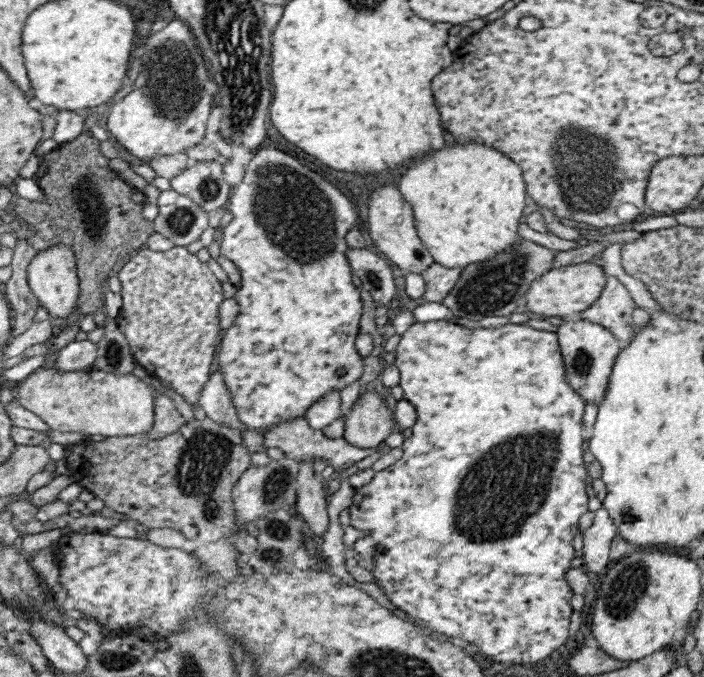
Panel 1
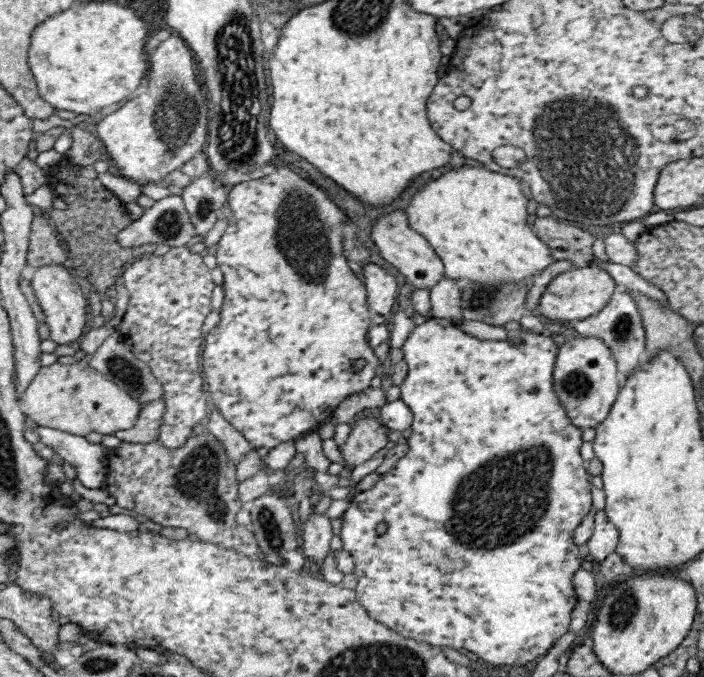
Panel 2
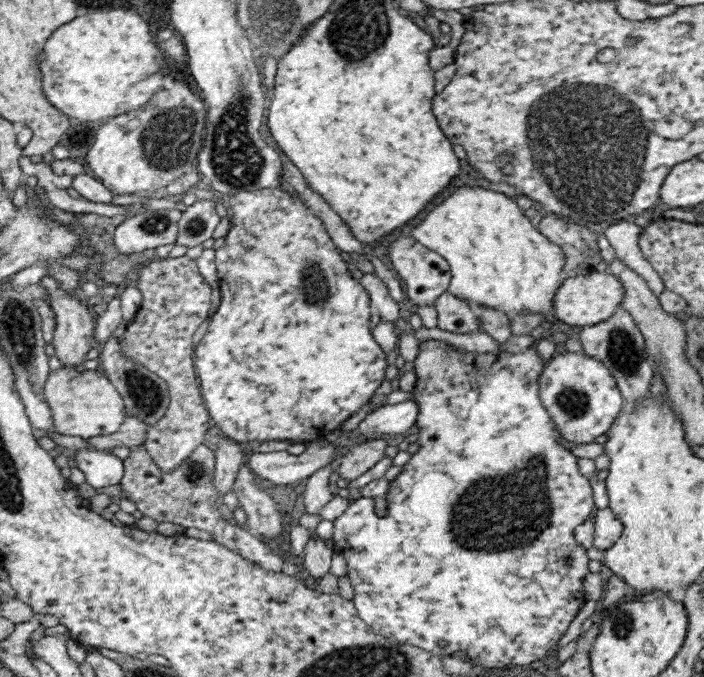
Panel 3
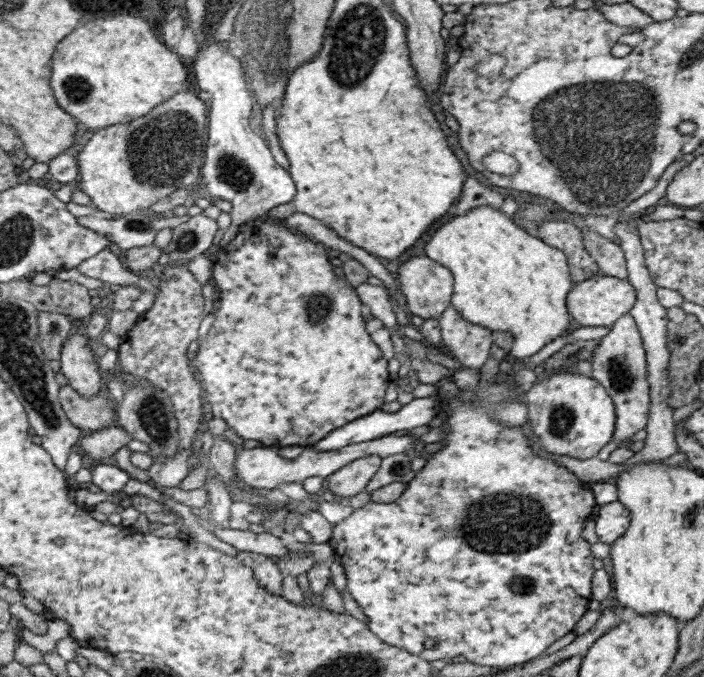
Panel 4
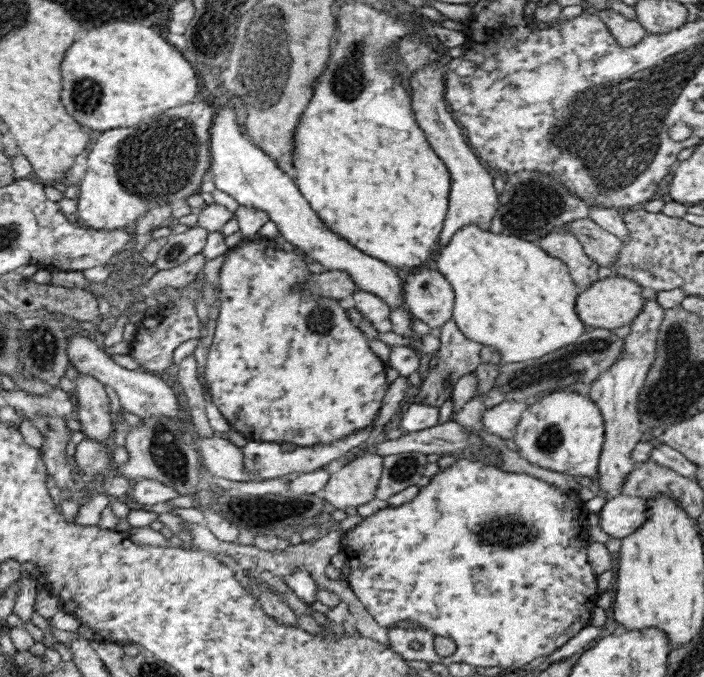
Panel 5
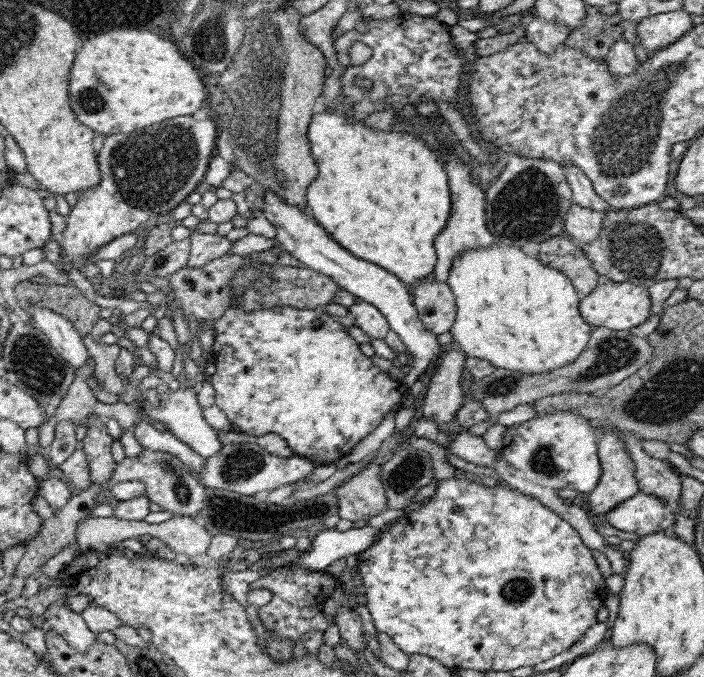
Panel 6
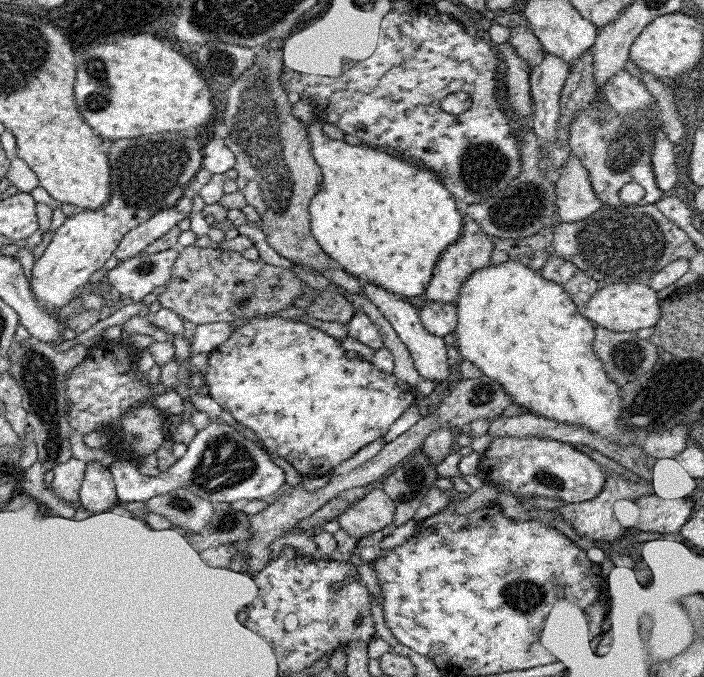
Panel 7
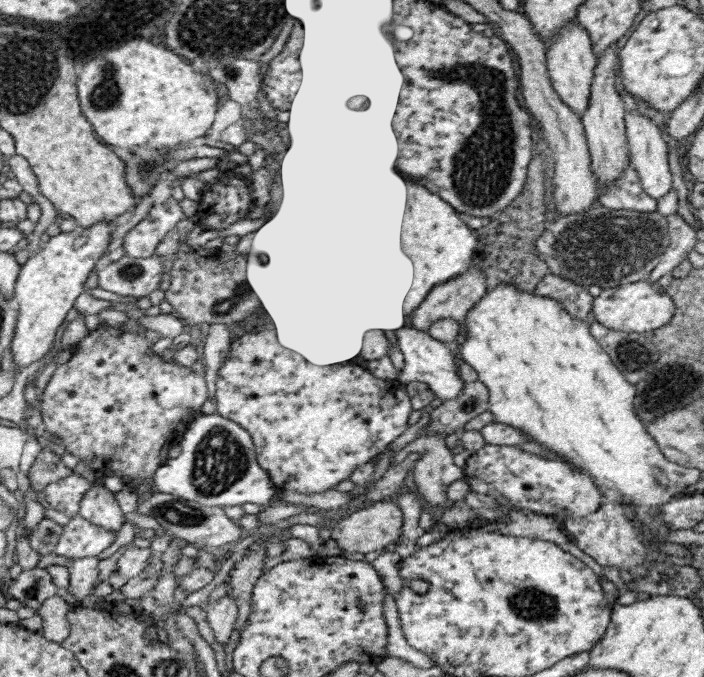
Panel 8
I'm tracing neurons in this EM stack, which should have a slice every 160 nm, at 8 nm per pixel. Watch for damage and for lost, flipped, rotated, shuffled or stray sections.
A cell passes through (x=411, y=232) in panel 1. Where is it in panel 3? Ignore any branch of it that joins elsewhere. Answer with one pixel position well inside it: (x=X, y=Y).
(x=426, y=275)

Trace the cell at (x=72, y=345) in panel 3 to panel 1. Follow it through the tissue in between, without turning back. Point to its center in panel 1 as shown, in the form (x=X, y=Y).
(x=53, y=278)

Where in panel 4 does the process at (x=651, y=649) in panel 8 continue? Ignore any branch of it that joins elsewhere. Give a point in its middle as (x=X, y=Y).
(x=661, y=564)

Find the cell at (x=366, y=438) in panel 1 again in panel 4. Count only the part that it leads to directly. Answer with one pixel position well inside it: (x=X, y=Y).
(x=353, y=478)

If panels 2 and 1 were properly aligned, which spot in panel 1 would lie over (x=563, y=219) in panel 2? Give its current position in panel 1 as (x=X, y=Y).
(x=563, y=219)

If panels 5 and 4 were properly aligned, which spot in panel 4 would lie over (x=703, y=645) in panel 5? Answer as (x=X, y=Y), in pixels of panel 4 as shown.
(x=703, y=645)

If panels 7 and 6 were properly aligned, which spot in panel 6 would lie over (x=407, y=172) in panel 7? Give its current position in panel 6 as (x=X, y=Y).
(x=407, y=172)

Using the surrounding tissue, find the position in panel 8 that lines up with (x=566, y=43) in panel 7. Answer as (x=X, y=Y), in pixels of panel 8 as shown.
(x=566, y=43)

